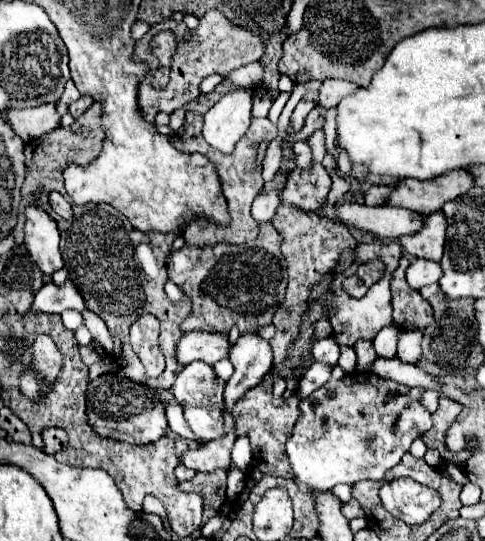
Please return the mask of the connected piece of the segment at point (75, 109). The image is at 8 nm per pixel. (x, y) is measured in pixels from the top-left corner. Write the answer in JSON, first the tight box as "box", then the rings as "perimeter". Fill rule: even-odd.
{"box":[68,96,92,118],"perimeter":[[[80,96],[80,100],[76,100],[76,102],[72,102],[72,104],[68,106],[68,114],[70,114],[72,118],[78,118],[78,116],[82,116],[90,106],[92,106],[92,98],[90,98],[90,96]]]}

